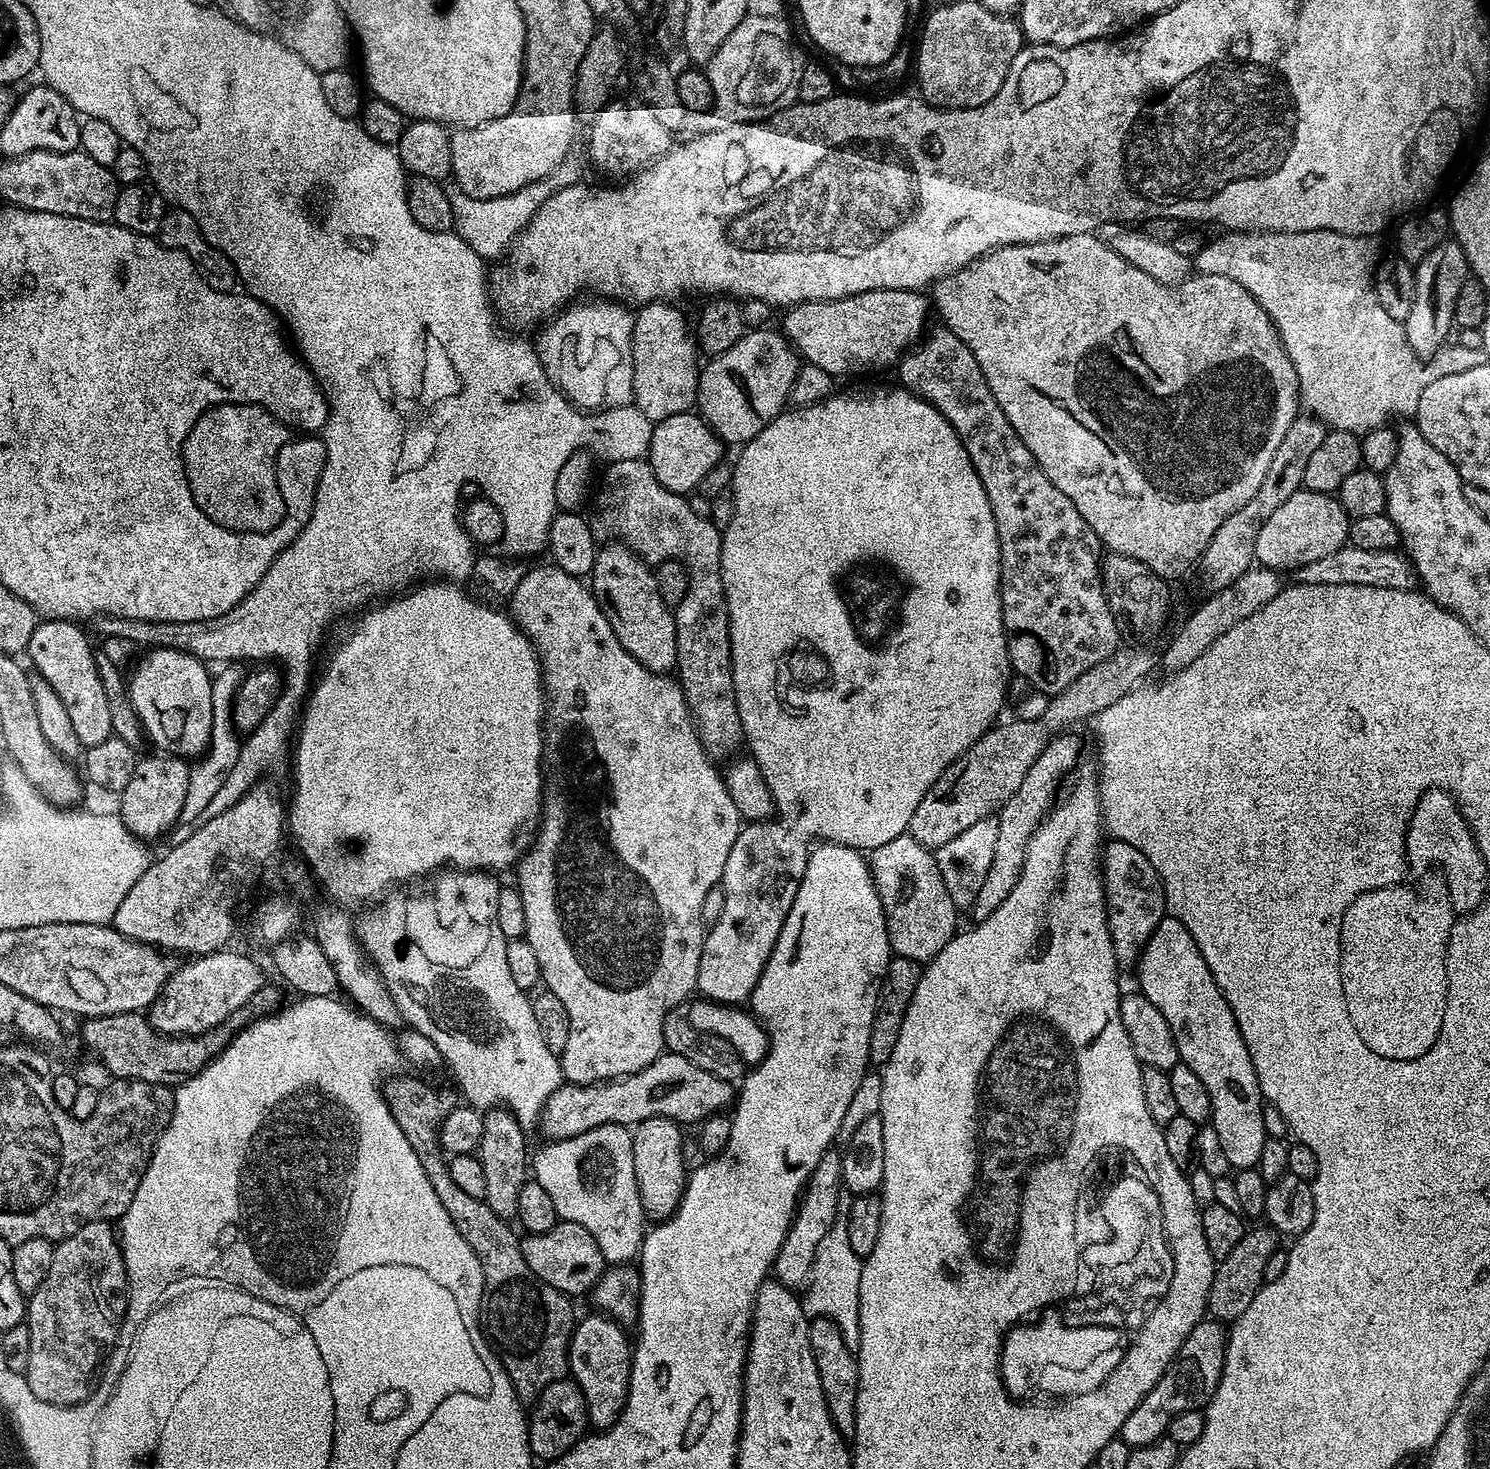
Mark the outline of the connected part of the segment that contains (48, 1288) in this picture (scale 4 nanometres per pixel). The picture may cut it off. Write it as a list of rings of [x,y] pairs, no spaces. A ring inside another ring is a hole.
[[[109,1221],[87,1222],[82,1229],[75,1231],[65,1240],[57,1243],[54,1247],[54,1262],[50,1262],[50,1270],[38,1290],[31,1293],[26,1300],[26,1325],[30,1336],[30,1362],[26,1371],[30,1390],[34,1390],[37,1398],[42,1402],[50,1402],[54,1406],[70,1406],[82,1402],[92,1392],[94,1385],[102,1371],[102,1365],[107,1361],[112,1347],[120,1336],[120,1327],[126,1314],[128,1305],[128,1279],[126,1278],[126,1262],[124,1261],[124,1250],[120,1246],[120,1238],[117,1229]]]

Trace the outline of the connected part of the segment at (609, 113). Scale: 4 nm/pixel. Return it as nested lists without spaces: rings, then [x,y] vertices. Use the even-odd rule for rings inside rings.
[[[639,98],[613,99],[595,115],[594,120],[592,133],[588,136],[587,159],[596,163],[598,171],[609,172],[612,176],[631,178],[644,168],[649,168],[674,146],[673,133],[668,132],[662,122],[658,122],[654,110]]]

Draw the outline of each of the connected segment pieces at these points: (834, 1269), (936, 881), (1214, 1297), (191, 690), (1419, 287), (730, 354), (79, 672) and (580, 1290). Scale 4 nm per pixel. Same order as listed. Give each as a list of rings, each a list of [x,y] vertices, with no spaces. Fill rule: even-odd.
[[[837,1222],[822,1238],[813,1260],[810,1287],[812,1292],[806,1296],[806,1304],[813,1313],[832,1320],[838,1330],[842,1330],[842,1338],[846,1338],[846,1346],[854,1350],[860,1347],[859,1318],[859,1283],[862,1282],[862,1266],[864,1261],[850,1246],[847,1223]]]
[[[905,834],[886,846],[875,848],[870,853],[870,867],[886,914],[888,941],[893,953],[902,960],[932,961],[958,932],[958,909],[950,898],[950,890],[946,890],[946,882],[942,882],[942,870],[935,855],[911,834]]]
[[[1260,1226],[1247,1229],[1241,1241],[1230,1250],[1230,1254],[1217,1263],[1214,1281],[1211,1283],[1208,1295],[1208,1312],[1213,1319],[1221,1323],[1235,1323],[1235,1320],[1250,1306],[1255,1294],[1264,1284],[1267,1262],[1279,1249],[1277,1233],[1267,1226],[1256,1227]]]
[[[153,648],[145,651],[136,664],[132,677],[126,680],[129,702],[143,727],[143,735],[152,739],[153,749],[170,756],[199,758],[204,755],[212,737],[212,703],[210,690],[212,676],[207,672],[205,661],[190,652],[180,652],[176,648]]]
[[[1455,242],[1439,244],[1422,262],[1415,265],[1416,293],[1414,306],[1407,320],[1403,321],[1404,329],[1408,335],[1413,350],[1422,358],[1429,358],[1448,340],[1452,328],[1456,324],[1456,299],[1465,284],[1470,280],[1468,259],[1462,246]]]
[[[765,326],[745,331],[740,341],[725,353],[711,357],[707,361],[708,369],[705,367],[699,373],[696,404],[704,420],[715,429],[725,445],[747,444],[774,417],[785,411],[789,403],[802,360],[788,343],[787,336],[770,329]]]
[[[41,619],[34,634],[30,634],[26,656],[36,667],[33,668],[35,675],[41,676],[52,687],[54,694],[62,698],[62,706],[66,706],[66,714],[74,726],[74,734],[78,734],[80,745],[90,749],[98,746],[98,742],[106,742],[113,733],[109,706],[96,670],[94,649],[88,645],[89,633],[80,628],[83,627],[71,620]]]
[[[560,1220],[546,1234],[525,1235],[521,1239],[520,1249],[522,1258],[526,1258],[526,1266],[530,1266],[540,1282],[554,1286],[554,1290],[569,1298],[584,1296],[587,1292],[589,1295],[606,1271],[604,1255],[602,1250],[598,1250],[598,1242],[594,1242],[590,1230],[578,1226],[578,1222]]]

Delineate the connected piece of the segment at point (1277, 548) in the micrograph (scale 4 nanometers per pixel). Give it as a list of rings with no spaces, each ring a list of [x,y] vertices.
[[[1295,492],[1262,526],[1258,534],[1256,560],[1265,568],[1281,574],[1291,573],[1297,568],[1341,552],[1350,540],[1350,517],[1339,499],[1327,492]]]

